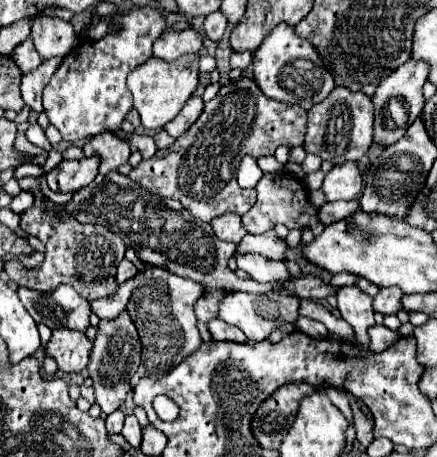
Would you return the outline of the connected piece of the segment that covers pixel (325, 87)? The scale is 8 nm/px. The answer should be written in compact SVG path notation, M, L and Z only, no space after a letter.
M280 22L254 52L252 72L254 82L268 98L298 104L304 110L310 110L314 104L322 102L336 86L314 44L306 38L300 38L296 28L288 26L286 22Z

